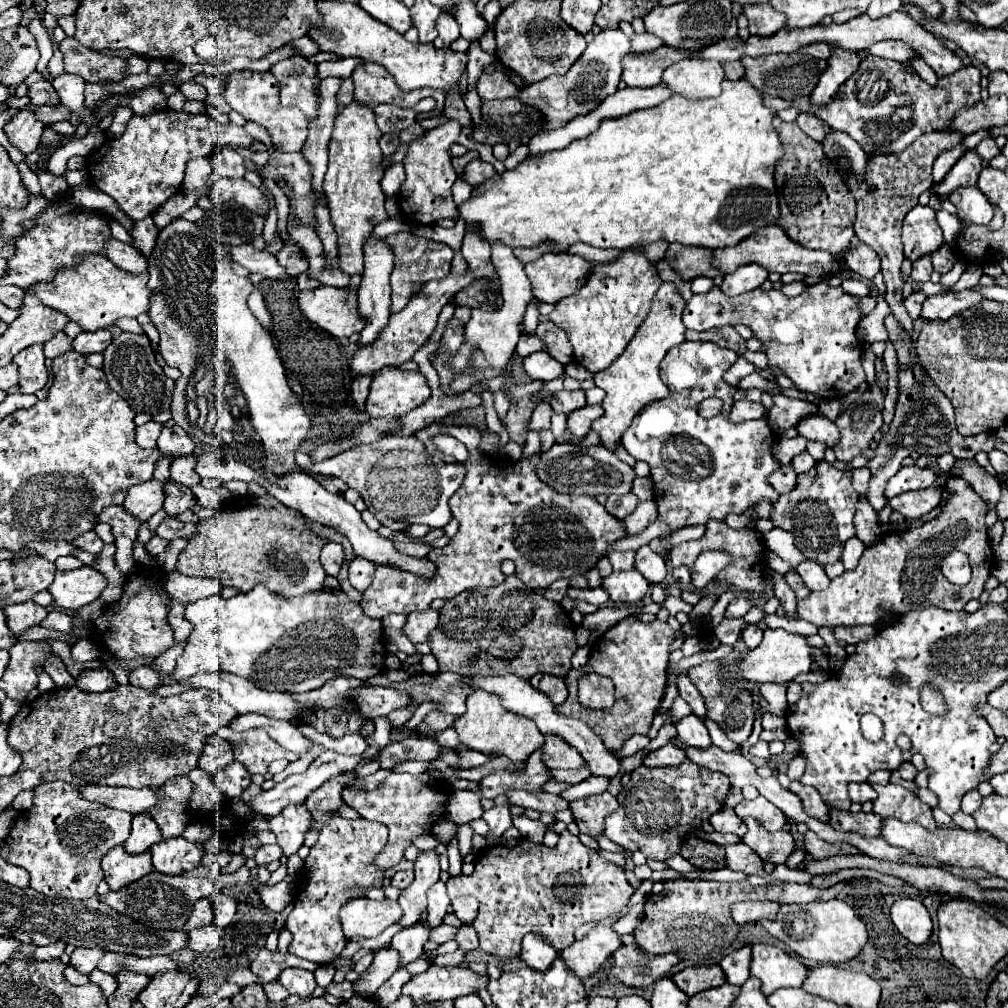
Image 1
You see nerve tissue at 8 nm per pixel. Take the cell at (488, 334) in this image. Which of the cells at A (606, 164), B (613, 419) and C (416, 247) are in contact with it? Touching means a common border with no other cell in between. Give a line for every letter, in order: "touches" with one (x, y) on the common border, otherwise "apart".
A: touches (502, 242)
B: apart
C: apart

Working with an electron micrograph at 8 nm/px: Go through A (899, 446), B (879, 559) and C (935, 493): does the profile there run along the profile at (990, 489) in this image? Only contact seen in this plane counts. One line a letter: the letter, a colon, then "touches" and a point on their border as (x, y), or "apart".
A: touches (965, 459)
B: touches (971, 486)
C: apart

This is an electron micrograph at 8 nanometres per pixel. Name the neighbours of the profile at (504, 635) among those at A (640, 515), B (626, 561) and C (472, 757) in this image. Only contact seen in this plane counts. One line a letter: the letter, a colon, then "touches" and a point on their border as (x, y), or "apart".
A: apart
B: apart
C: apart

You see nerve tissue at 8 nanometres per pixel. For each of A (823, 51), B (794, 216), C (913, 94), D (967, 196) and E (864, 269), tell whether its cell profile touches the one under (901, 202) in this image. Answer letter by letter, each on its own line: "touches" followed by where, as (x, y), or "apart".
A: apart
B: touches (855, 206)
C: touches (909, 144)
D: apart
E: touches (872, 250)

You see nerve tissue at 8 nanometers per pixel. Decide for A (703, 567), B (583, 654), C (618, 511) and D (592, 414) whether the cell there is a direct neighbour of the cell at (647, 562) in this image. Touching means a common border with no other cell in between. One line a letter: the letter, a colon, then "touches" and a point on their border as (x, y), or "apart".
A: apart
B: apart
C: apart
D: apart

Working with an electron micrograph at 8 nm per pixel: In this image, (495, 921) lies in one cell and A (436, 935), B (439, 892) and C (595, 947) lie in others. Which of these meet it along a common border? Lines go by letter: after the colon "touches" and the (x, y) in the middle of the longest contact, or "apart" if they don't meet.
A: apart
B: touches (447, 891)
C: touches (568, 946)

